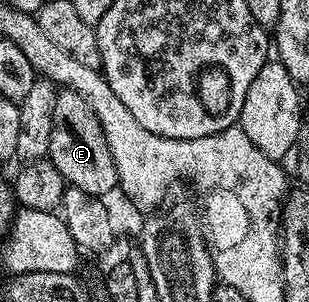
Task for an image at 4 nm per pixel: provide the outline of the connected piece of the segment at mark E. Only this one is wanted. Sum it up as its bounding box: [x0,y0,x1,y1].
[47,88,118,196]

